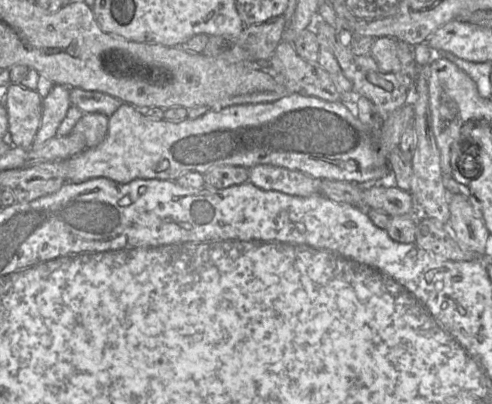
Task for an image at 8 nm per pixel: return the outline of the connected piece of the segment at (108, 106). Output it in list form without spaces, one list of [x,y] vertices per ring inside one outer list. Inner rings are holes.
[[[70,88],[71,104],[83,113],[101,113],[110,117],[124,103],[120,99],[99,91]]]

